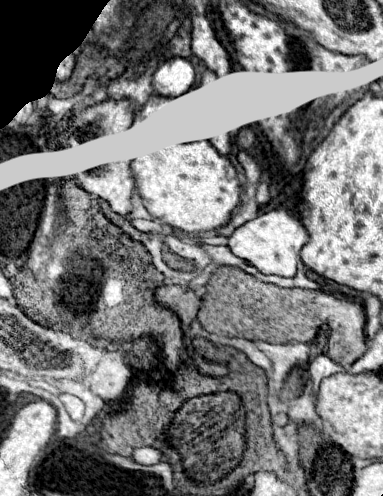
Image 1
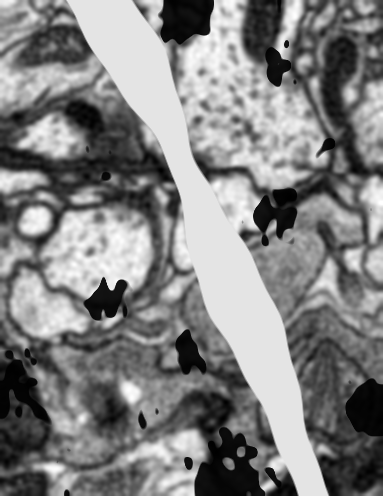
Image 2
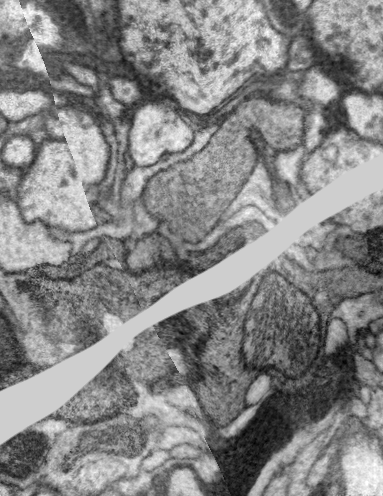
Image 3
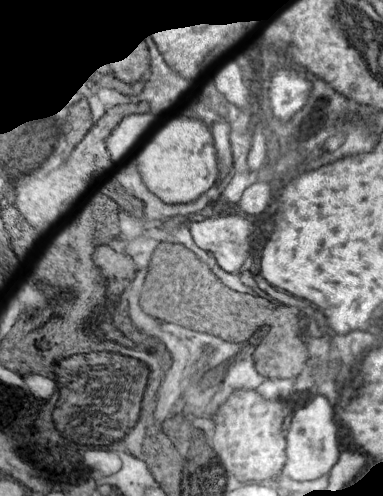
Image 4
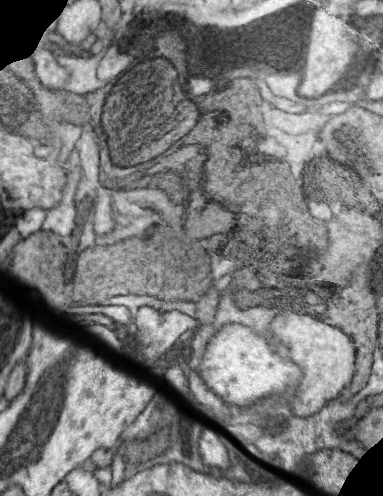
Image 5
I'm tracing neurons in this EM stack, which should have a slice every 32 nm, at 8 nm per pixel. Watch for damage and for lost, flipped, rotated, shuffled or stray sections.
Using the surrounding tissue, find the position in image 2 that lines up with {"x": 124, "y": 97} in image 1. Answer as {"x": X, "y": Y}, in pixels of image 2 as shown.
{"x": 17, "y": 268}

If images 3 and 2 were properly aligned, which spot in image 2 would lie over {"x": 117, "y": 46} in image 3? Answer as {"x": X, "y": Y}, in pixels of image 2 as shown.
{"x": 137, "y": 143}

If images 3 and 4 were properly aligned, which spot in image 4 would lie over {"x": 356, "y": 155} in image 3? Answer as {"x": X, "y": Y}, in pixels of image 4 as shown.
{"x": 268, "y": 431}

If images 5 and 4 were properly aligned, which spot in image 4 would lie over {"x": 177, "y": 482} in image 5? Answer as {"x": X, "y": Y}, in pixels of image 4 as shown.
{"x": 351, "y": 76}

